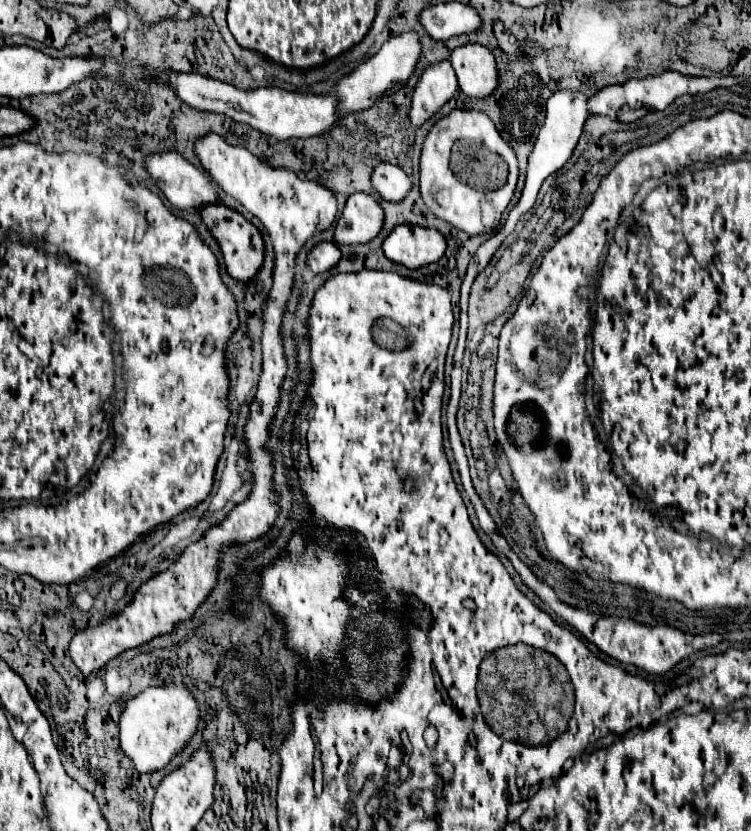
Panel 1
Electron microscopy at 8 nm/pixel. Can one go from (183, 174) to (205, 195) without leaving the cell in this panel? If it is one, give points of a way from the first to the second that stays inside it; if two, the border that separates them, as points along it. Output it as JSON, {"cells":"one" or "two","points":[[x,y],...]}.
{"cells":"one","points":[[195,180]]}

